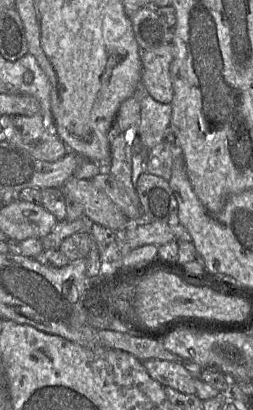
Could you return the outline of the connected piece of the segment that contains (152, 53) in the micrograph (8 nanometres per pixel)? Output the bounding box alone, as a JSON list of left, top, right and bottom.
[141,42,174,104]

